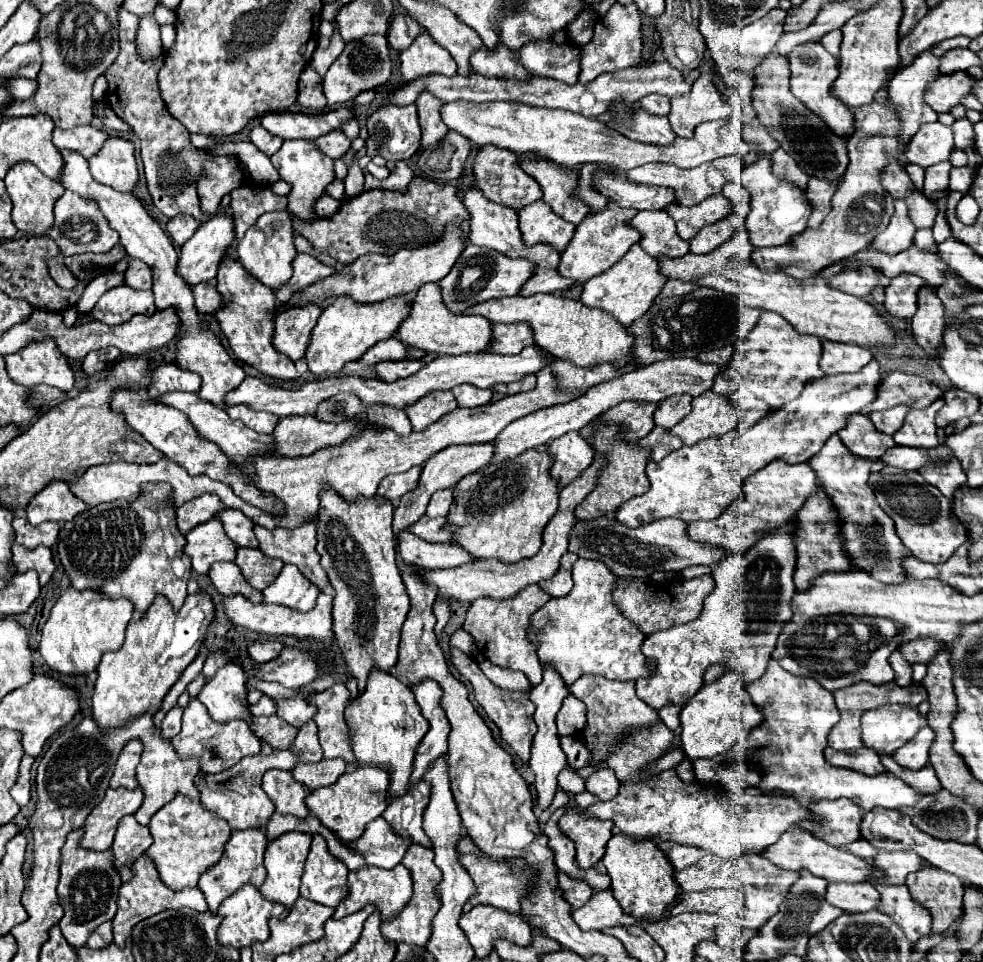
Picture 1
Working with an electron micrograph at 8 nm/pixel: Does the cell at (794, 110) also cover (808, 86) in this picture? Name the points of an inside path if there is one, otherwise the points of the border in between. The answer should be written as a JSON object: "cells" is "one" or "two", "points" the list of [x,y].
{"cells":"two","points":[[789,60],[792,95],[808,109],[811,109],[812,113],[818,115],[828,126],[828,129],[832,130],[832,133],[846,140]]}

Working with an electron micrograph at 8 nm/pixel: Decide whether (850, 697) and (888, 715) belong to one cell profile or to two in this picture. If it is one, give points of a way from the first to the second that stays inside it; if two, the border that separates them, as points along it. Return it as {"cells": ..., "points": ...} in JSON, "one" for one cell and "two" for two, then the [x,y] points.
{"cells":"two","points":[[864,747],[861,738],[861,718],[863,717],[863,714],[865,712],[868,712],[870,709],[889,704],[917,707]]}

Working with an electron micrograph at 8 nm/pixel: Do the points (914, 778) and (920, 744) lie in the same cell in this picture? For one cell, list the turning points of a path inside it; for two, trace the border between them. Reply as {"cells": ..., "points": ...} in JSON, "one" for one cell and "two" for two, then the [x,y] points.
{"cells":"two","points":[[893,756],[893,760],[898,765],[912,771],[922,770],[929,765]]}

